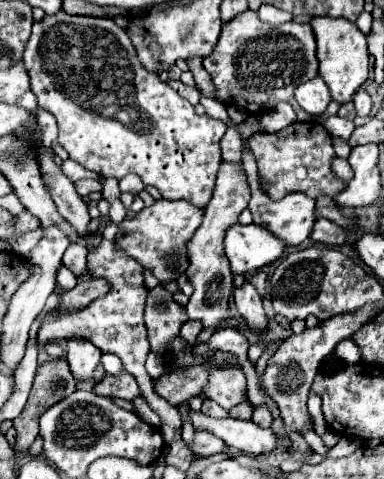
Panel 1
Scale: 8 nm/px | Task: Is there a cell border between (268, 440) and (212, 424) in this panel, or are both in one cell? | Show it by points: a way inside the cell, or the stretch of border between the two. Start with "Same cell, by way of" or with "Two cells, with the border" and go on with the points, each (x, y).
Same cell, by way of (240, 438)

